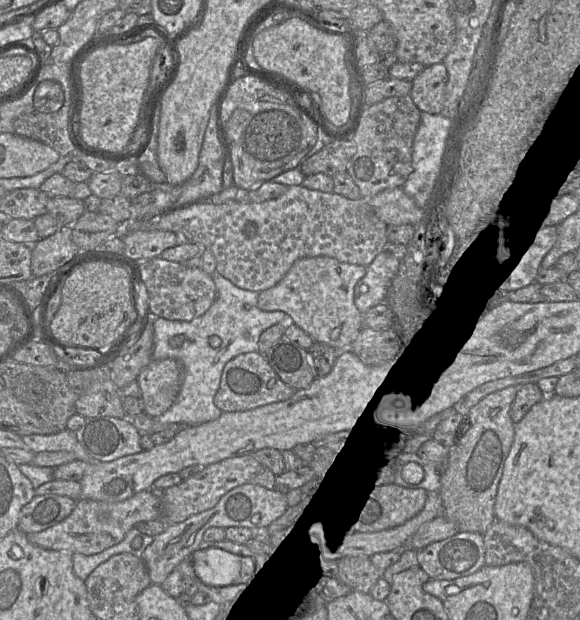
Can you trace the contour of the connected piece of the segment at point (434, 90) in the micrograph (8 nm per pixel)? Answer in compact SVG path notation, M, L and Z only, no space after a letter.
M443 63L425 66L412 80L409 94L420 112L440 114L444 106L444 90L448 82L448 72Z

